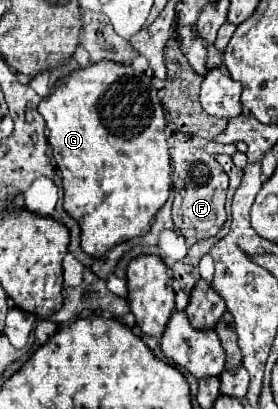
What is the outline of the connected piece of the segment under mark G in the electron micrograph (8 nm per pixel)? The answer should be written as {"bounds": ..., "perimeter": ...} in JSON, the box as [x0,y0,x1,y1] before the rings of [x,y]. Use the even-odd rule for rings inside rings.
{"bounds":[39,61,171,257],"perimeter":[[[99,61],[99,63],[89,65],[85,69],[77,69],[71,77],[67,77],[57,87],[57,91],[47,95],[39,103],[39,113],[43,115],[43,119],[45,119],[45,123],[49,127],[49,145],[53,147],[53,157],[55,157],[57,169],[61,171],[61,177],[63,177],[63,191],[65,191],[63,209],[81,227],[81,249],[89,257],[105,257],[107,251],[111,251],[115,245],[131,241],[135,237],[143,237],[149,231],[149,227],[153,223],[153,217],[165,205],[165,201],[169,199],[169,193],[171,193],[171,157],[169,157],[169,143],[167,143],[165,133],[163,133],[165,131],[165,115],[163,115],[163,107],[161,107],[161,103],[157,99],[157,89],[151,87],[151,77],[145,75],[145,73],[133,71],[129,65],[111,63],[111,61]]]}

